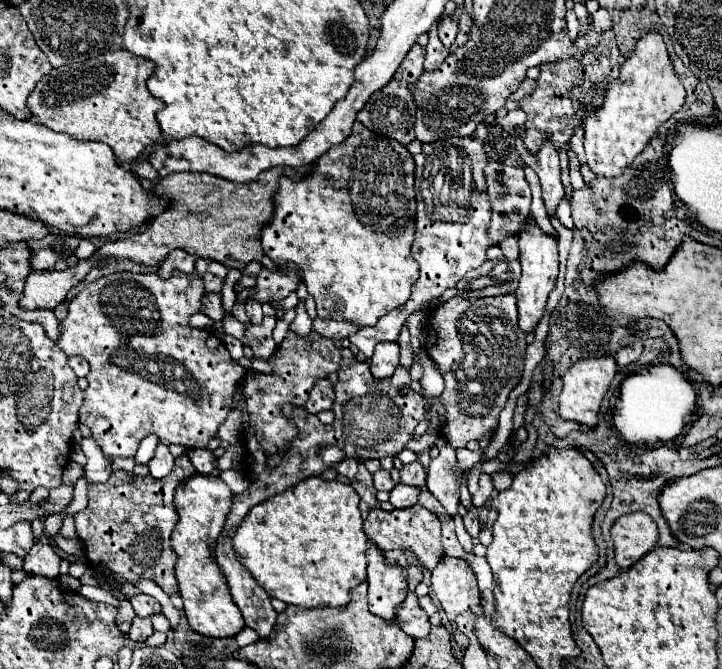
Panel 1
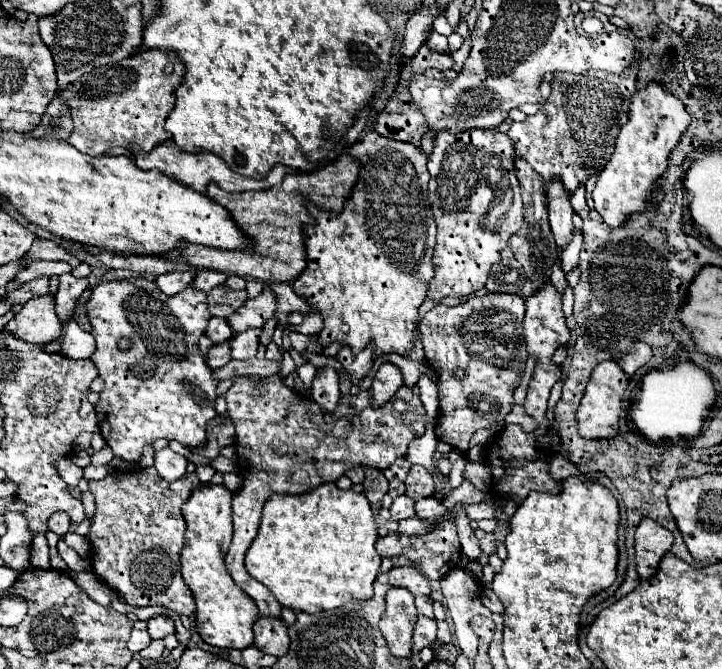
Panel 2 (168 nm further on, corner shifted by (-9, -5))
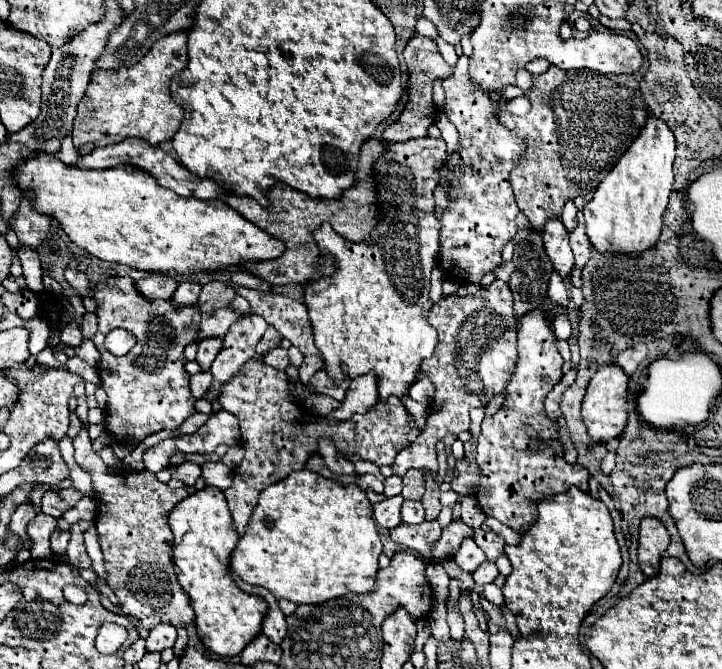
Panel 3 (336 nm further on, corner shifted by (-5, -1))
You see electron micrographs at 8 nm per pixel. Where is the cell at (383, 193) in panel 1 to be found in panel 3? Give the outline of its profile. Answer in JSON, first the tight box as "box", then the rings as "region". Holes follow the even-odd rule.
{"box":[304,138,446,400],"region":[[[418,138],[418,140],[406,140],[406,142],[382,142],[384,146],[384,152],[380,158],[374,160],[374,190],[378,194],[378,202],[376,202],[376,208],[378,208],[378,222],[372,230],[372,240],[368,242],[350,242],[346,238],[342,238],[340,234],[334,232],[334,228],[330,224],[322,224],[320,230],[314,230],[314,240],[320,248],[320,262],[324,262],[326,258],[332,256],[334,260],[334,276],[320,276],[320,278],[314,278],[308,280],[304,284],[304,304],[308,306],[308,314],[310,314],[310,322],[312,322],[312,332],[314,332],[314,342],[316,342],[316,348],[320,350],[324,362],[326,362],[326,370],[330,374],[330,378],[334,378],[336,382],[340,382],[344,378],[344,374],[348,374],[350,378],[356,378],[356,376],[362,376],[362,374],[368,374],[368,372],[376,372],[378,374],[378,392],[380,392],[380,400],[388,400],[388,396],[402,396],[408,386],[416,380],[416,372],[420,370],[420,364],[422,364],[422,358],[428,358],[432,352],[434,352],[434,346],[436,346],[436,330],[428,324],[428,310],[432,306],[430,298],[428,298],[428,292],[430,292],[430,272],[432,268],[436,266],[436,256],[438,256],[438,232],[440,232],[440,226],[438,226],[438,220],[434,218],[434,188],[438,184],[438,174],[436,174],[436,168],[438,168],[438,162],[446,156],[446,142],[442,138]]]}

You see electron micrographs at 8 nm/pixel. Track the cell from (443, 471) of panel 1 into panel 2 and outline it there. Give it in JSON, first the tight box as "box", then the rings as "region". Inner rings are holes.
{"box":[456,510,482,562],"region":[[[460,510],[458,514],[456,514],[456,526],[458,526],[458,536],[460,536],[460,544],[462,544],[462,554],[466,556],[466,560],[470,560],[470,562],[474,562],[474,560],[478,560],[480,556],[482,556],[482,550],[480,550],[480,546],[478,546],[478,540],[476,540],[476,536],[474,536],[474,532],[472,532],[472,528],[470,528],[470,520],[466,518],[466,512],[464,510]]]}

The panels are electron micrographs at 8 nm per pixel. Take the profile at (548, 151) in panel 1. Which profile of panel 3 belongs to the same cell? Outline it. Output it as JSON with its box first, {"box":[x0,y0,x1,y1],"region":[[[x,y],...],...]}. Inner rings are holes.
{"box":[544,216,574,278],"region":[[[554,216],[546,222],[546,226],[544,226],[546,254],[550,256],[554,270],[560,272],[562,278],[568,278],[568,274],[574,266],[574,254],[572,254],[572,248],[568,244],[568,236],[570,234],[558,216]]]}

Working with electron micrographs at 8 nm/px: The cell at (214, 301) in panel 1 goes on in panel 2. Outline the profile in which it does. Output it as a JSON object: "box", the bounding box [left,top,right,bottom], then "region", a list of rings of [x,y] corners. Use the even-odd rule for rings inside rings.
{"box":[206,316,232,344],"region":[[[214,316],[214,318],[210,318],[206,336],[212,340],[212,344],[222,344],[222,342],[228,342],[232,338],[232,330],[224,318]]]}

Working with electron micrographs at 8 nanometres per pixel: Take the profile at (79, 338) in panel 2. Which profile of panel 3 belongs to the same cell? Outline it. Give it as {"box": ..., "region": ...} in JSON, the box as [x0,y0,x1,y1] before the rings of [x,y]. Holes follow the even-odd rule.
{"box":[74,338,100,366],"region":[[[84,338],[84,340],[82,340],[82,344],[80,344],[80,346],[76,346],[74,350],[76,350],[76,356],[78,356],[78,358],[82,358],[84,362],[88,362],[90,366],[98,366],[98,362],[100,362],[100,352],[98,352],[98,348],[94,346],[94,342],[92,342],[92,340]]]}

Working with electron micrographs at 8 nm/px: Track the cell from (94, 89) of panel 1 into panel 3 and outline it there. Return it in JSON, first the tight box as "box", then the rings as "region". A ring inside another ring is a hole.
{"box":[72,32,186,146],"region":[[[178,32],[154,42],[152,50],[130,68],[94,70],[86,92],[78,102],[78,116],[72,130],[74,146],[108,146],[130,136],[144,138],[148,144],[156,146],[166,138],[172,138],[184,114],[170,98],[170,80],[174,74],[184,70],[186,64],[186,32]]]}

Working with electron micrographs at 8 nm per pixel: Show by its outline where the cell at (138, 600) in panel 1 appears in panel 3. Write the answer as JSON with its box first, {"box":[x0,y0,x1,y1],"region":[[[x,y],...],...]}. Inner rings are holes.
{"box":[146,622,176,652],"region":[[[160,622],[150,630],[146,638],[146,650],[162,652],[164,648],[172,648],[174,642],[176,642],[176,628],[172,624]]]}

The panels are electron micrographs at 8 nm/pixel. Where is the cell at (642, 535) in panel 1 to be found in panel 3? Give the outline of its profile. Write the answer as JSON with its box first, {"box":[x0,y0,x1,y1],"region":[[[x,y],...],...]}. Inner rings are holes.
{"box":[638,518,670,578],"region":[[[644,518],[640,522],[638,538],[638,566],[650,578],[658,574],[660,558],[670,544],[670,534],[658,518]]]}

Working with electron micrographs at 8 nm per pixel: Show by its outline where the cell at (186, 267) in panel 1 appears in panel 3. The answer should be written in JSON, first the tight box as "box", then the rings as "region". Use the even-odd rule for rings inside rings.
{"box":[136,274,178,300],"region":[[[150,274],[148,278],[138,280],[136,286],[150,300],[156,300],[156,298],[170,300],[174,290],[176,290],[176,286],[178,286],[178,282],[176,282],[174,276],[168,276],[168,274]]]}

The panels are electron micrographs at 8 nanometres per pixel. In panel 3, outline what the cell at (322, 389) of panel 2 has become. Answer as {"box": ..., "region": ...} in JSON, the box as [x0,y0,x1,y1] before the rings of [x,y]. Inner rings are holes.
{"box":[300,356,324,386],"region":[[[306,356],[304,362],[302,362],[302,366],[300,366],[300,380],[302,380],[302,384],[310,386],[312,376],[314,376],[322,366],[324,366],[324,362],[322,362],[320,356]]]}

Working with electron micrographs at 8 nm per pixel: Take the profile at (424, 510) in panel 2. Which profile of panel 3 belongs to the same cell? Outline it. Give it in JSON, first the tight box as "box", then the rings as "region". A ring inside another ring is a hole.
{"box":[402,500,424,524],"region":[[[404,500],[402,504],[402,522],[420,524],[424,522],[424,508],[420,500]]]}

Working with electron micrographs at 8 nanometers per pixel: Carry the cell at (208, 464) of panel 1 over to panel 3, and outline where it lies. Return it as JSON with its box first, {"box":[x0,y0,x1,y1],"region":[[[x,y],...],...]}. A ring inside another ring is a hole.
{"box":[172,462,202,486],"region":[[[184,462],[184,464],[178,466],[178,470],[174,472],[172,478],[182,480],[186,486],[194,486],[194,482],[198,480],[200,474],[202,474],[202,468],[200,468],[198,464],[194,464],[194,462]]]}

